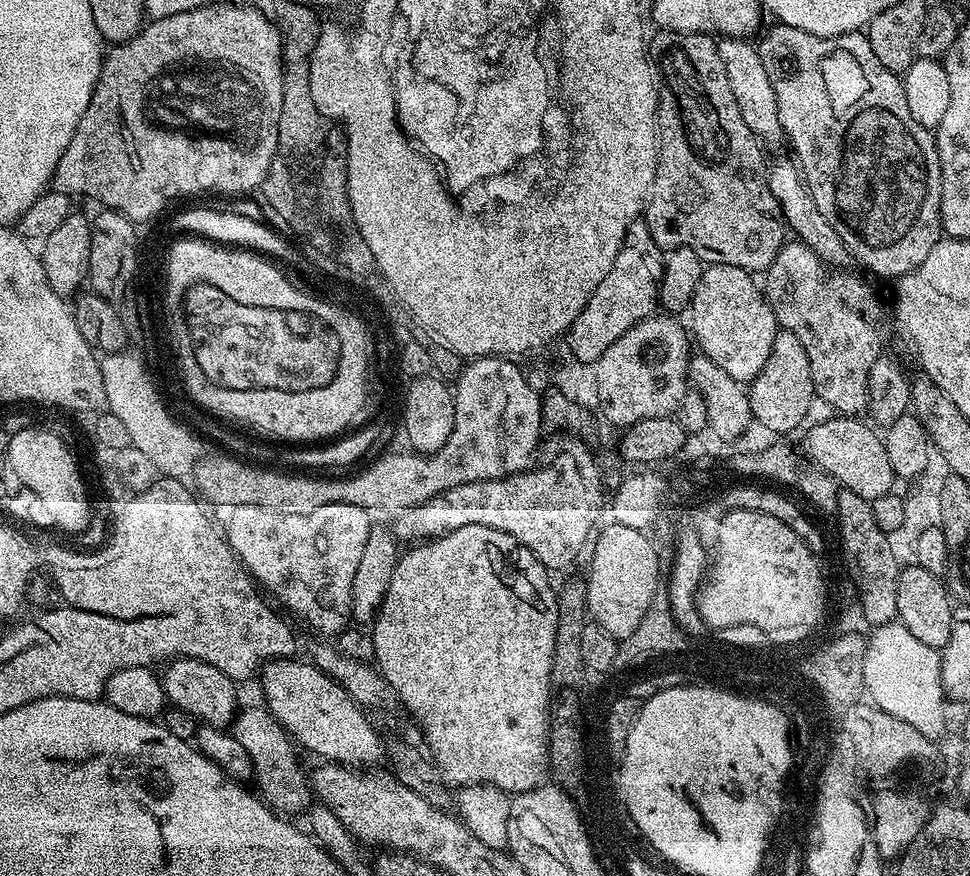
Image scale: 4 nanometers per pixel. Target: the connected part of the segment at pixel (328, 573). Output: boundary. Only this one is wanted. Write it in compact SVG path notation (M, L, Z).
M237 504L229 512L228 525L222 528L228 547L269 597L277 596L294 615L321 632L321 637L336 638L349 627L350 590L374 523L366 510L353 504L331 504L310 514L288 515Z

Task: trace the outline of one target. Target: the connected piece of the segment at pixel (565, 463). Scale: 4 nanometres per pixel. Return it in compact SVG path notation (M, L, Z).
M560 459L548 471L535 471L535 475L520 476L509 483L479 480L454 486L442 496L408 510L407 515L400 515L394 521L397 541L423 542L462 526L490 526L490 530L502 530L502 534L510 534L510 538L526 546L544 568L568 568L579 558L584 543L586 548L597 527L596 488L580 476L572 460Z

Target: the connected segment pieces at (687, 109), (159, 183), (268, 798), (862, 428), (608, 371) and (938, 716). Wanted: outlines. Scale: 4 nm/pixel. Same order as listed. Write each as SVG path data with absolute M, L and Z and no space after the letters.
M702 32L687 37L660 37L653 49L666 74L669 89L664 93L663 167L656 184L651 211L642 217L661 250L689 248L705 265L738 266L753 274L764 274L786 244L786 225L774 194L770 194L766 159L761 141L738 114L734 90L726 82L726 66L718 58L716 40Z
M210 2L201 8L189 12L179 12L163 16L157 20L145 23L140 33L134 38L107 49L104 64L100 67L100 77L94 86L94 94L90 98L90 106L86 106L86 114L78 122L74 130L74 138L70 138L70 146L58 158L58 166L52 175L51 191L77 198L89 196L97 200L100 206L123 214L126 219L132 216L152 216L156 209L164 205L169 197L176 193L197 192L197 189L210 188L221 196L243 197L243 188L251 188L264 175L268 167L268 157L276 141L276 118L280 102L286 97L286 92L280 85L279 49L276 34L265 23L264 18L250 12L248 9L236 8L230 2L216 4Z
M241 707L230 725L230 732L238 742L242 742L242 746L246 746L246 754L250 754L254 782L260 786L258 792L264 803L285 818L303 817L314 802L310 776L307 771L304 773L304 768L296 757L297 749L292 738L272 717L267 707Z
M836 414L821 424L811 425L807 431L802 445L804 455L830 473L841 489L848 489L869 501L893 491L890 458L886 458L881 433L871 423L863 424L860 418Z
M653 314L647 316L642 322L638 322L602 358L598 358L594 365L595 384L600 387L600 408L605 411L605 419L612 426L627 426L637 424L646 418L662 418L672 416L676 407L682 402L682 398L690 391L690 381L688 379L688 362L690 351L690 336L679 324L679 319L668 314Z
M899 622L873 627L870 633L872 637L870 635L867 637L864 645L864 664L861 666L861 672L865 675L866 691L886 714L914 726L914 730L918 730L926 738L939 741L940 735L948 728L948 707L950 707L940 675L940 652L923 642L918 642L918 638L914 638L914 634L910 634L910 630L906 630L906 626L902 626Z

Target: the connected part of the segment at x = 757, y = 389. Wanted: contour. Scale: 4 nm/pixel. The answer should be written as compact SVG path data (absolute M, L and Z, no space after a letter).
M777 331L774 346L770 350L770 358L766 358L766 366L747 385L748 402L753 421L761 424L768 432L792 432L803 425L807 418L807 410L816 398L816 387L812 381L810 360L806 347L788 331Z

